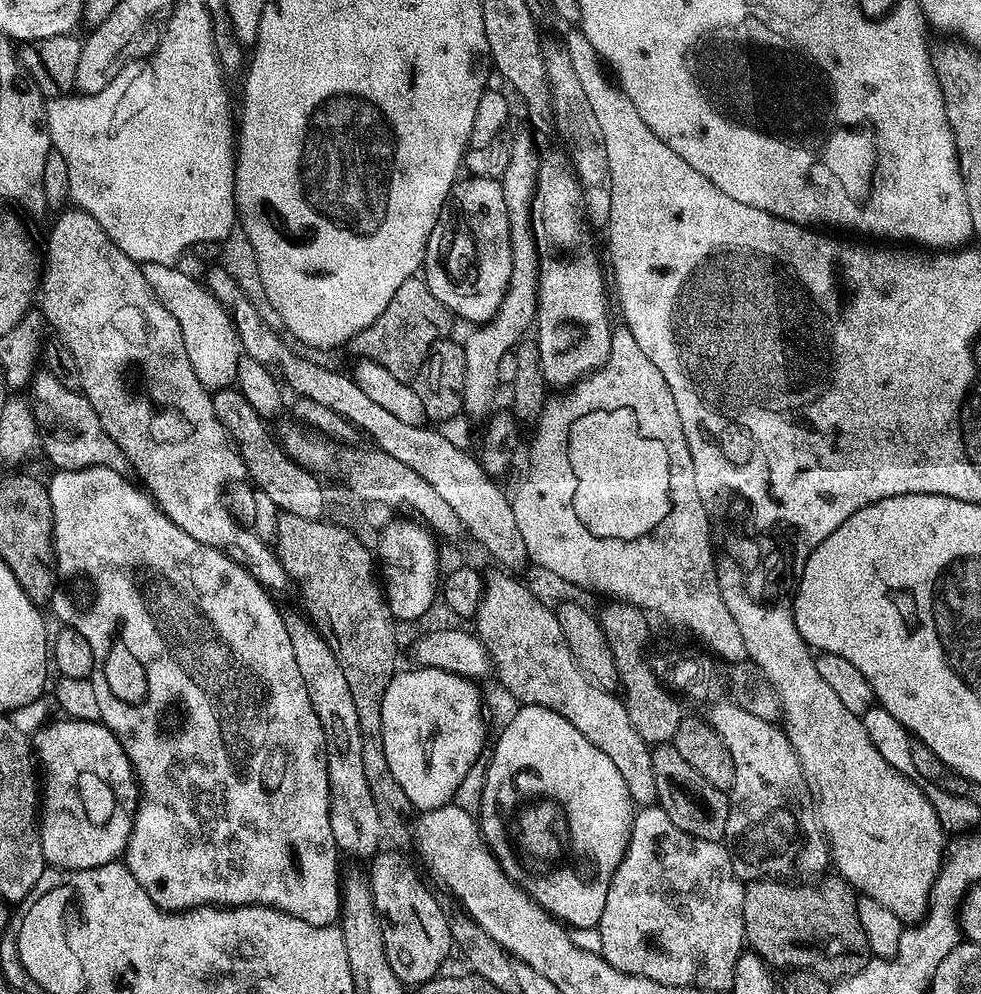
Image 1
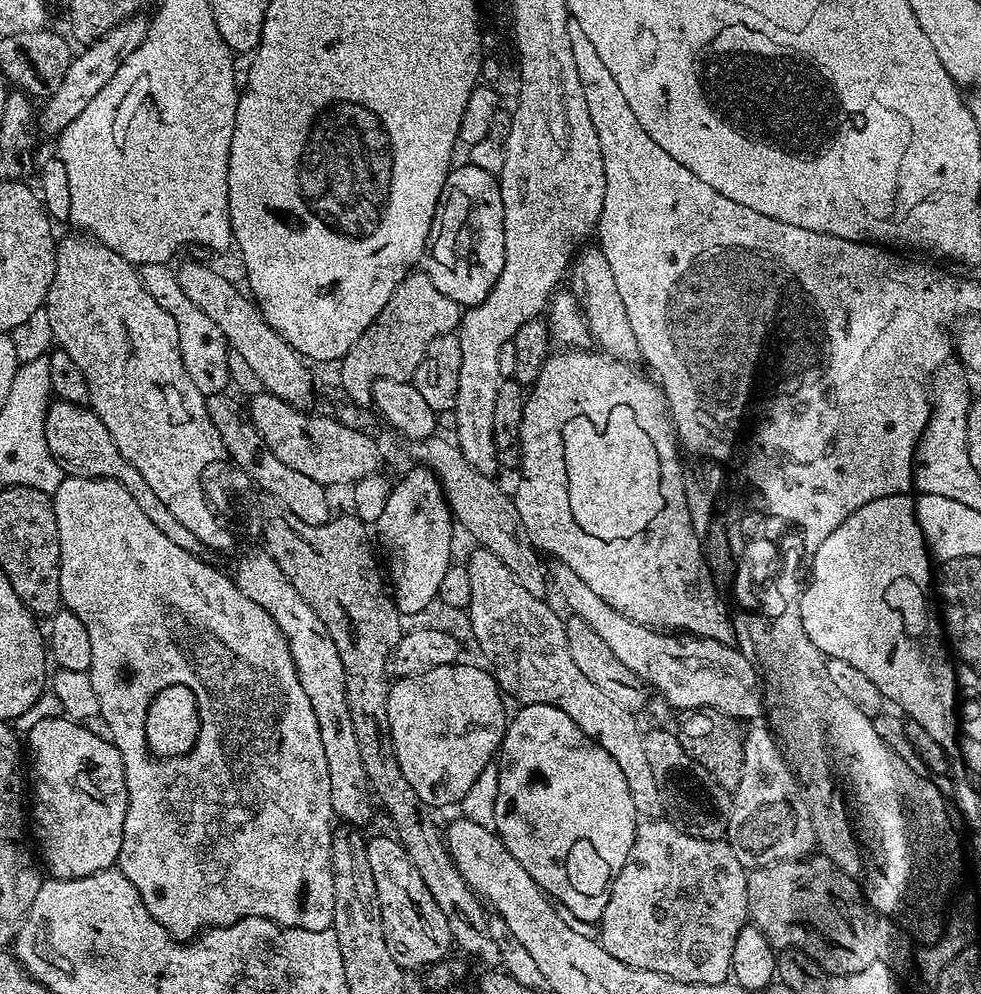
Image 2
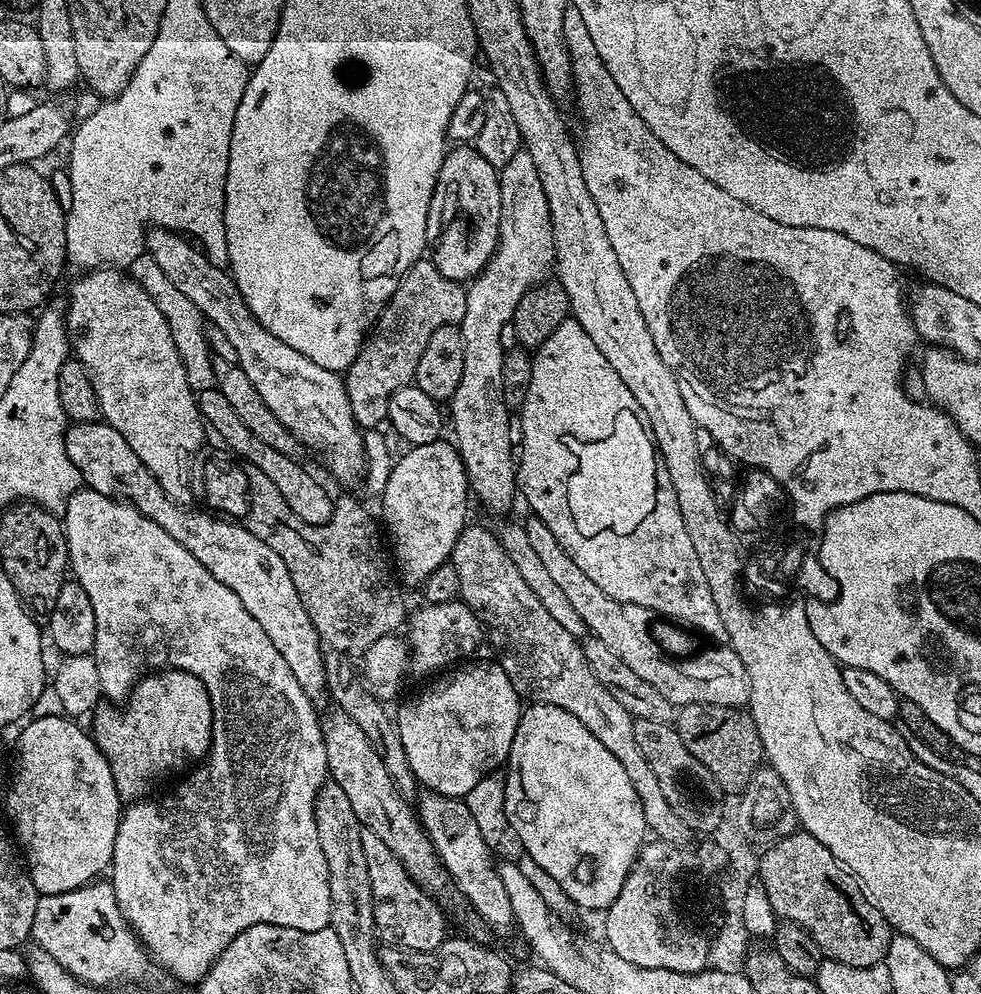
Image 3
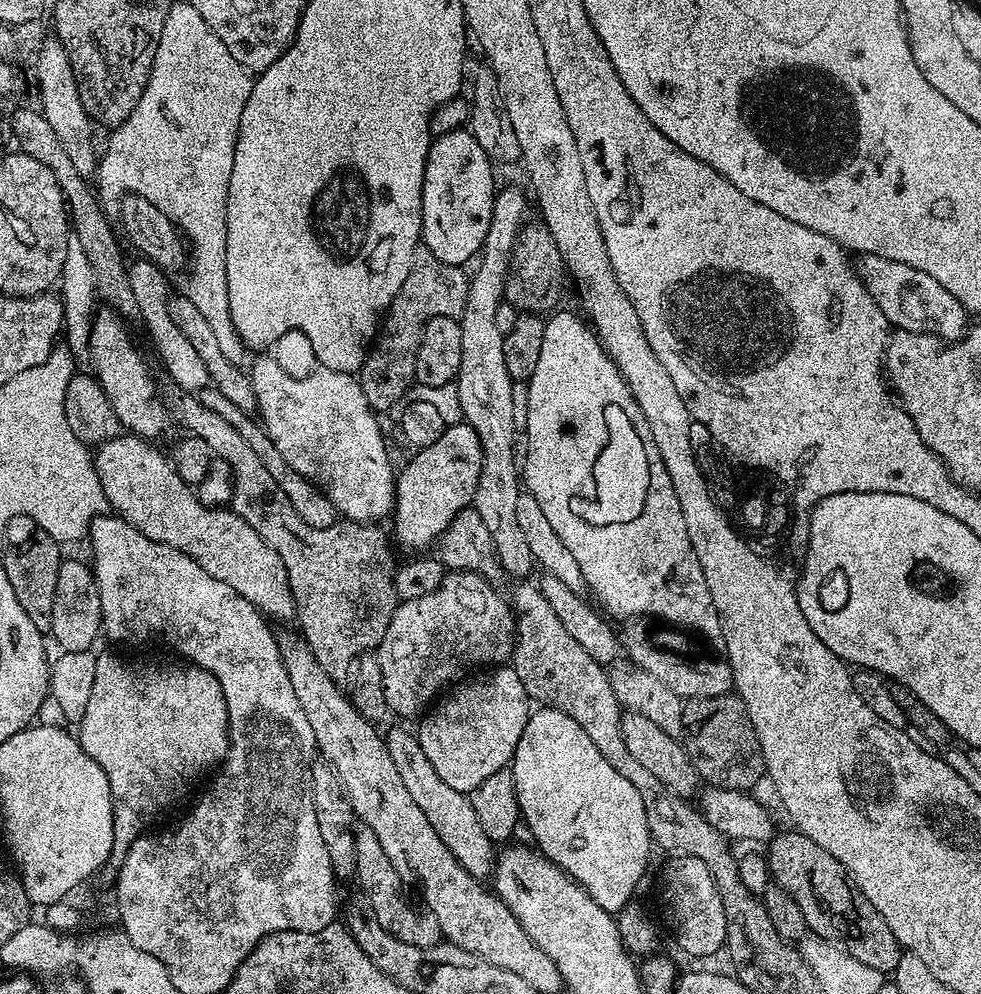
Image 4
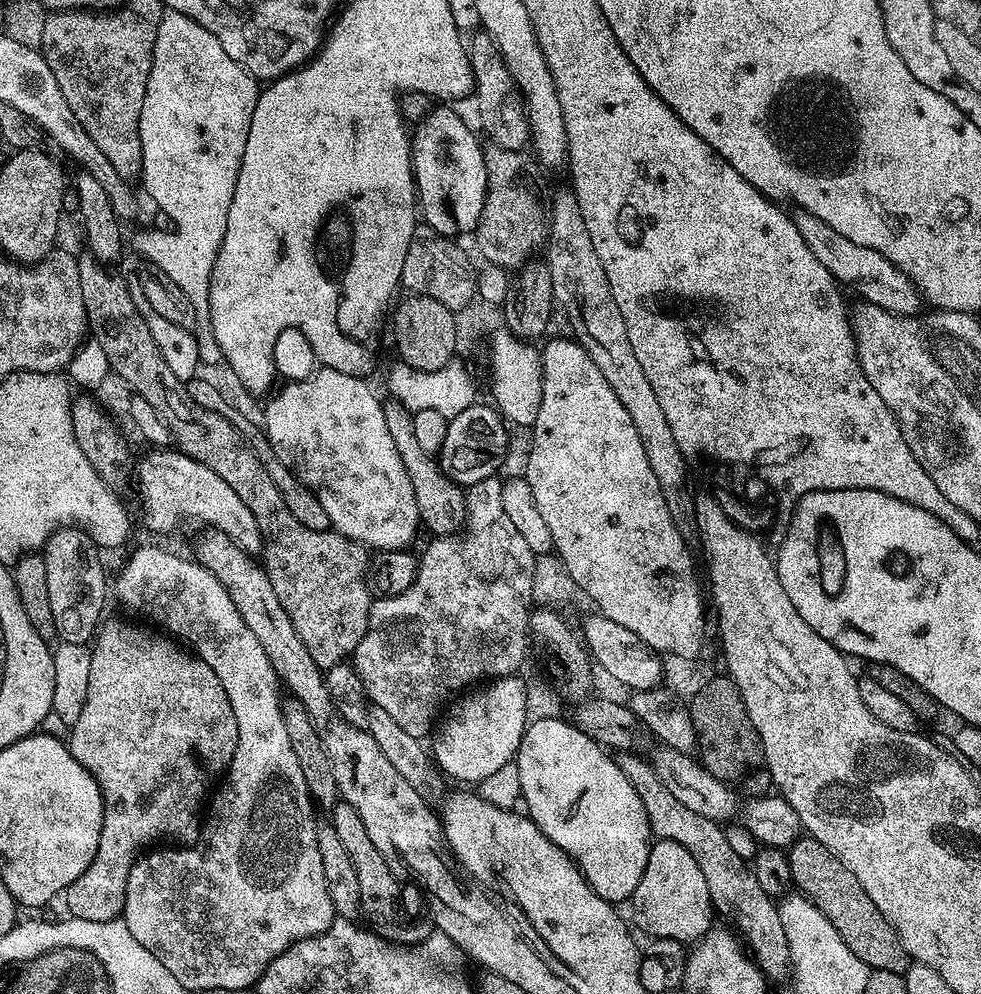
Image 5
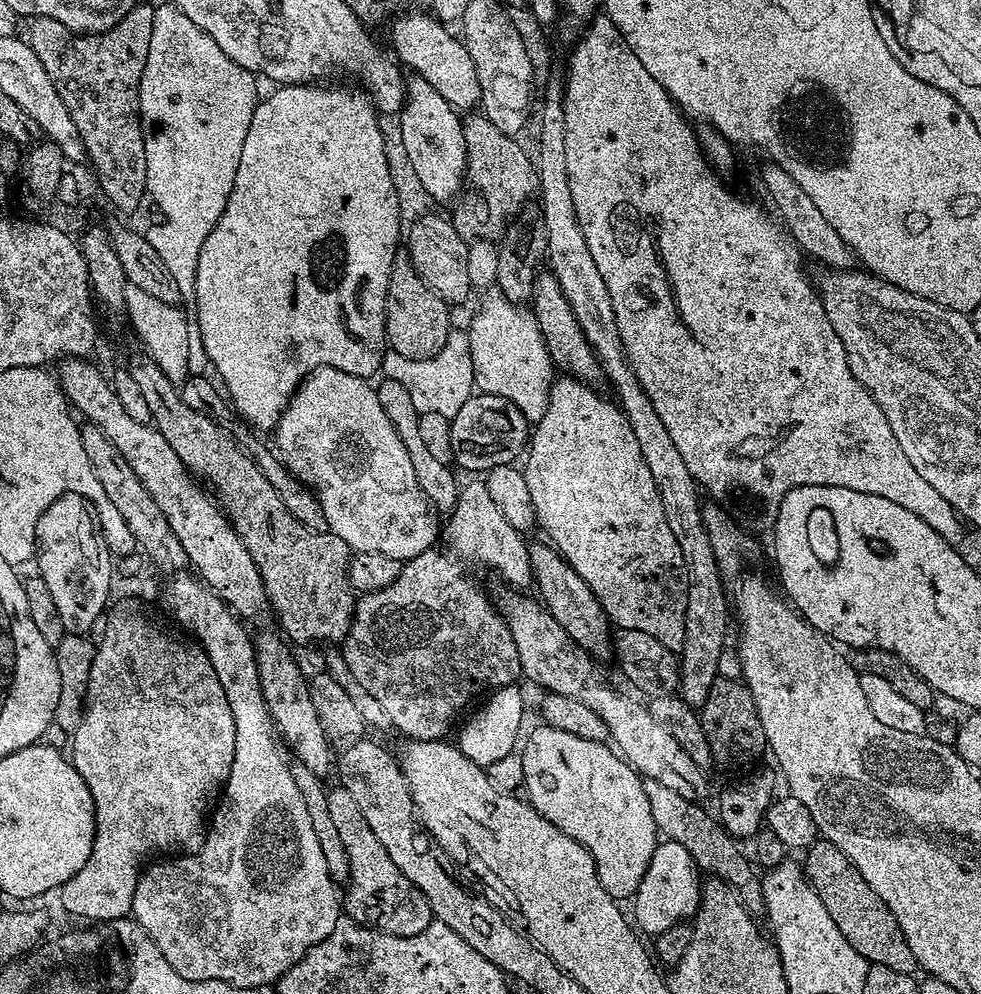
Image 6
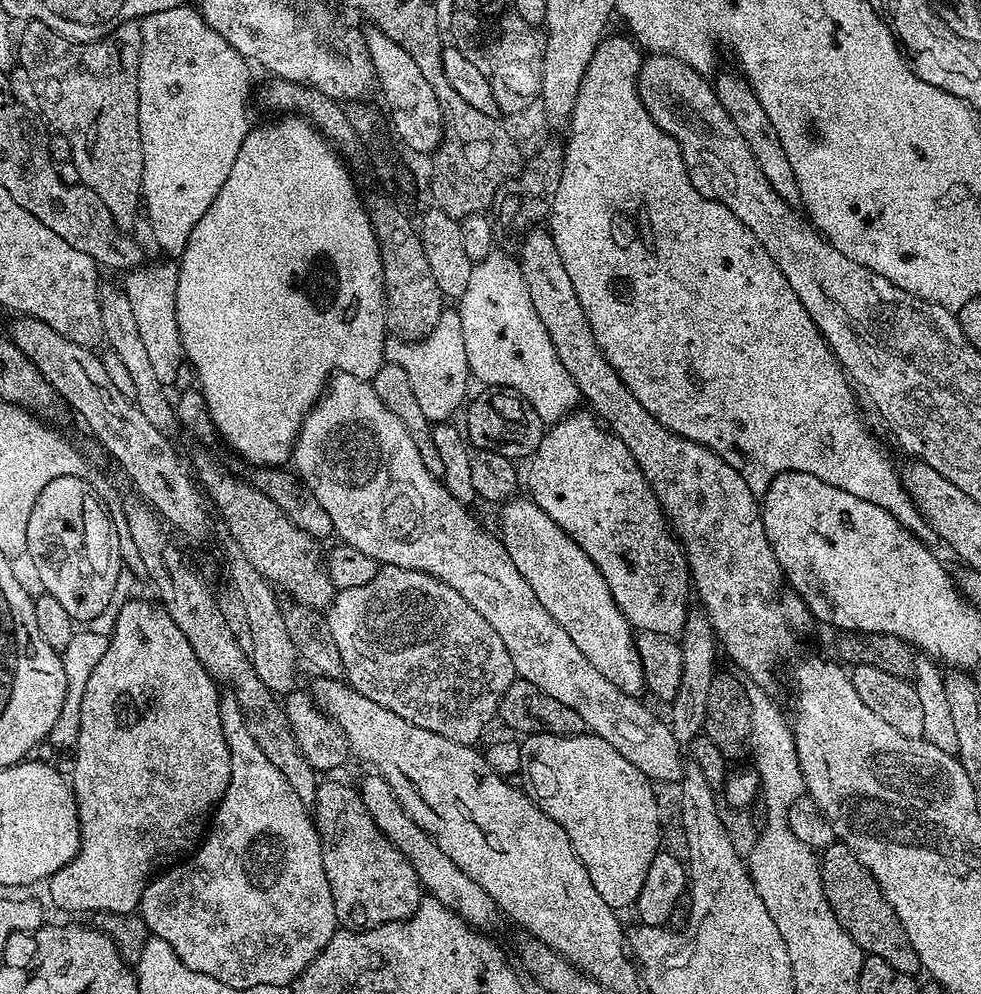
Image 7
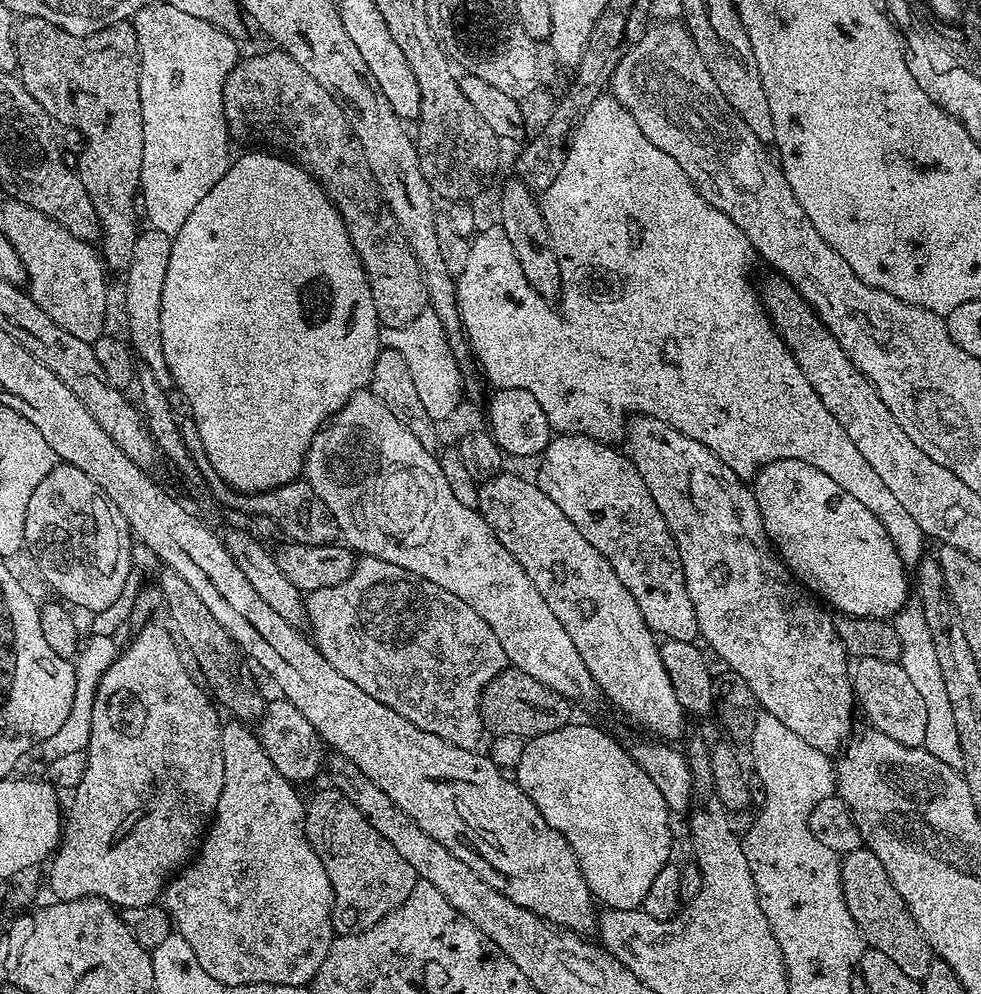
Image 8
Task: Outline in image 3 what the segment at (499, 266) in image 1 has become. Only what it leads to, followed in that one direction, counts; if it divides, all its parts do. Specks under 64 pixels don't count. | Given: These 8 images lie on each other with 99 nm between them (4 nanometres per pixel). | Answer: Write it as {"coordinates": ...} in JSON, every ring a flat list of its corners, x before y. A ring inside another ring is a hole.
{"coordinates":[[456,146,445,155,430,198,426,248,432,264,438,266,446,278,471,282,495,253,501,213,499,182,498,170,478,154,475,146]]}

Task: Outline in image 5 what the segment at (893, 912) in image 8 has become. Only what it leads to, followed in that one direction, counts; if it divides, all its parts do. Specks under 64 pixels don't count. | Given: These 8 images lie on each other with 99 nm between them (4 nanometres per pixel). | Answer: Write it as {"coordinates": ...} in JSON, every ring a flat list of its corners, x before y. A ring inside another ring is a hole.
{"coordinates":[[807,834,794,841,786,853,795,891,818,906,826,918,830,918,830,926,842,934,842,942,846,942,846,946,850,946,850,950,854,950,854,954,866,962,869,970,890,970,901,974,908,971,910,957,894,926,890,926,882,910,870,902,870,894,862,890,862,882,854,878,847,866,838,862,838,858,834,858,834,854,830,854,822,842]]}

